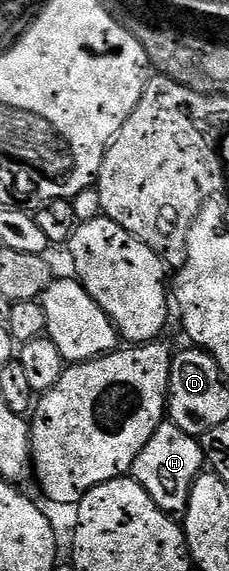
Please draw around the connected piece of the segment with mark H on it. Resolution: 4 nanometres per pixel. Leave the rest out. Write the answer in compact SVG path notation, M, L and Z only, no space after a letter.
M167 419L157 427L157 431L153 431L153 439L145 443L141 455L137 455L130 476L147 492L149 499L153 499L157 507L161 507L161 511L182 515L187 512L193 483L204 469L205 458L200 438L181 431L181 427Z

